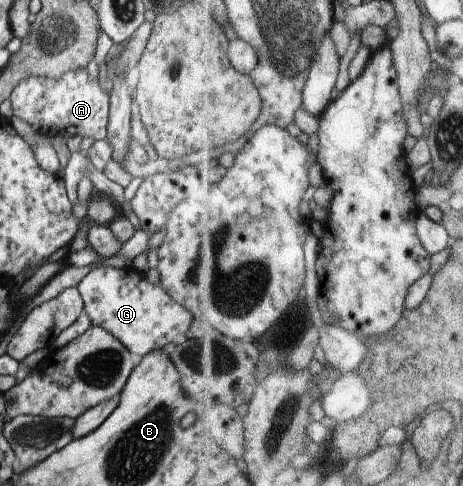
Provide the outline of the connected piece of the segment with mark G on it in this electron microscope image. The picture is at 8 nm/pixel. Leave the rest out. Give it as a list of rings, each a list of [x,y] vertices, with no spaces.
[[[101,265],[79,282],[77,290],[91,324],[115,336],[136,359],[149,351],[169,349],[185,337],[194,322],[191,312],[177,304],[163,288],[151,284],[146,275],[135,268]]]

